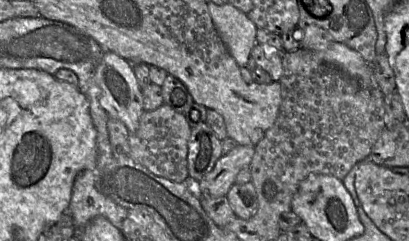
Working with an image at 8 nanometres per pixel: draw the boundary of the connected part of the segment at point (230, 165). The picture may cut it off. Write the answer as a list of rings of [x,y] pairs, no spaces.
[[[237,144],[231,151],[222,155],[214,168],[198,182],[188,176],[183,182],[195,188],[197,194],[226,196],[236,176],[244,167],[249,167],[254,155],[254,147]]]

